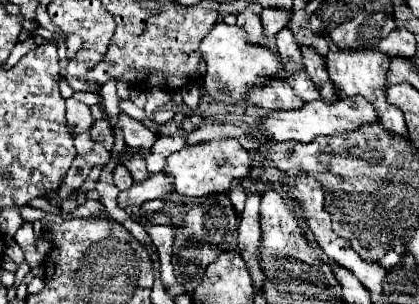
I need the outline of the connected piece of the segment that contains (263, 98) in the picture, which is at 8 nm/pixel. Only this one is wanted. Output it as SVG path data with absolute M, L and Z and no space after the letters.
M269 83L269 87L257 87L257 91L249 95L249 103L273 111L291 111L303 107L303 101L293 93L291 87L285 87L285 83Z

